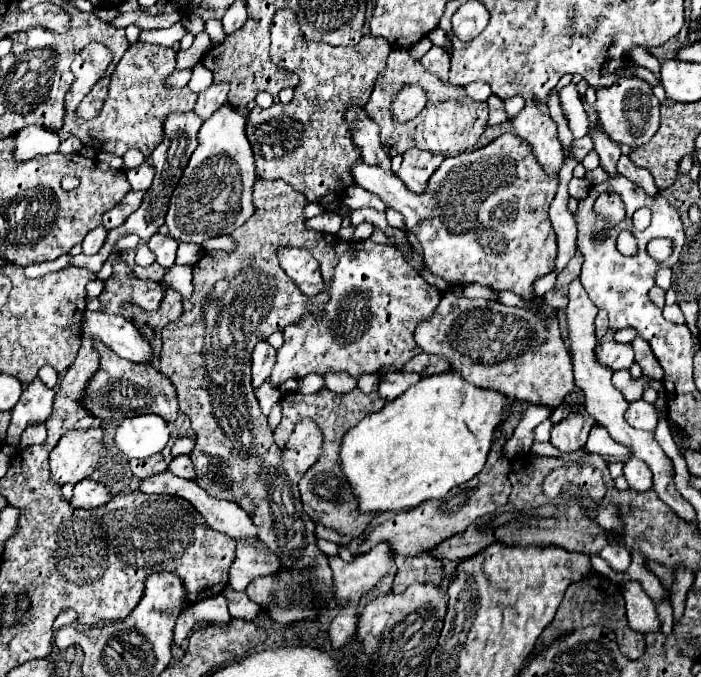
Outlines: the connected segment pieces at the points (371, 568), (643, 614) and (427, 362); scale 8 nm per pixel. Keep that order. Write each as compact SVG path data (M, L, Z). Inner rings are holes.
M379 542L373 550L367 554L357 554L353 562L343 562L341 558L329 558L329 566L333 570L333 582L335 582L335 618L329 628L329 640L333 650L343 650L347 646L357 630L357 608L359 600L371 592L381 578L389 574L389 570L395 566L395 554L387 546L387 542Z
M629 580L623 586L623 596L625 596L625 602L627 602L627 620L629 620L629 626L633 630L637 630L641 634L661 630L657 608L651 602L651 598L643 592L639 582Z
M417 354L415 358L411 358L405 366L403 372L419 372L423 376L431 374L431 356L429 354Z

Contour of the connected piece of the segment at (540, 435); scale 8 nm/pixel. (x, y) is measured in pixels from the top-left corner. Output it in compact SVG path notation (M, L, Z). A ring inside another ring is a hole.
M545 420L545 422L541 422L537 428L535 428L535 432L533 432L533 440L535 442L549 442L549 432L551 432L551 420Z

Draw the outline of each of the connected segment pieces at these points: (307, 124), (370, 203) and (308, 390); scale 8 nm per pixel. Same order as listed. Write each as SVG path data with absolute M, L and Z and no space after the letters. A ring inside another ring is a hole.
M279 10L271 24L271 54L275 54L277 66L299 76L300 84L289 104L279 102L267 110L255 106L249 112L247 136L255 154L255 172L263 180L287 180L307 196L307 202L321 202L329 194L341 198L353 184L351 168L355 160L361 160L345 112L351 104L367 104L375 80L387 68L391 44L369 36L361 38L357 46L333 48L323 42L305 42L297 32L295 14Z
M351 186L351 190L347 190L347 194L343 196L343 202L353 208L353 210L359 210L359 208L373 208L377 212L383 212L387 208L387 204L383 204L375 194L367 192L367 190L361 190L359 186Z
M309 374L299 382L299 392L303 392L303 394L315 394L315 392L321 392L323 388L325 388L323 378L317 374Z

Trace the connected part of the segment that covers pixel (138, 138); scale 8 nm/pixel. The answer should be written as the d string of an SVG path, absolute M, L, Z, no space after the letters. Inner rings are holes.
M135 44L123 54L115 66L109 82L109 96L97 114L97 118L83 120L75 118L75 104L71 102L71 88L65 98L67 120L61 132L61 140L67 140L71 134L79 136L85 146L93 146L97 152L115 152L123 156L127 148L139 148L145 156L151 156L159 140L163 140L163 116L171 112L191 112L197 100L197 94L189 88L167 88L165 80L175 70L175 52L171 48L155 44Z

